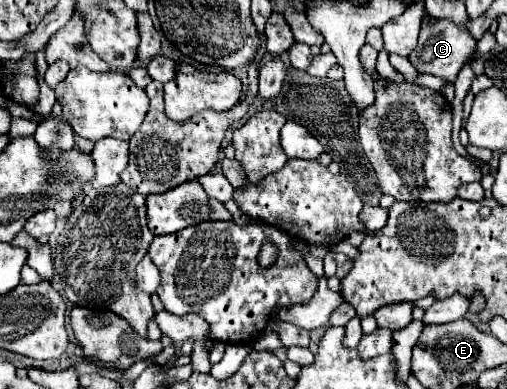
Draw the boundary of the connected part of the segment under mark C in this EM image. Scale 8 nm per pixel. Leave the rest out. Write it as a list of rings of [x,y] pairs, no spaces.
[[[436,19],[434,25],[422,25],[422,31],[420,33],[422,35],[418,39],[418,45],[410,53],[410,57],[408,57],[410,63],[416,67],[418,73],[436,75],[436,77],[442,77],[442,79],[454,83],[460,67],[466,61],[472,61],[472,55],[476,51],[476,41],[466,31],[458,29],[450,21],[442,21],[442,19]]]

